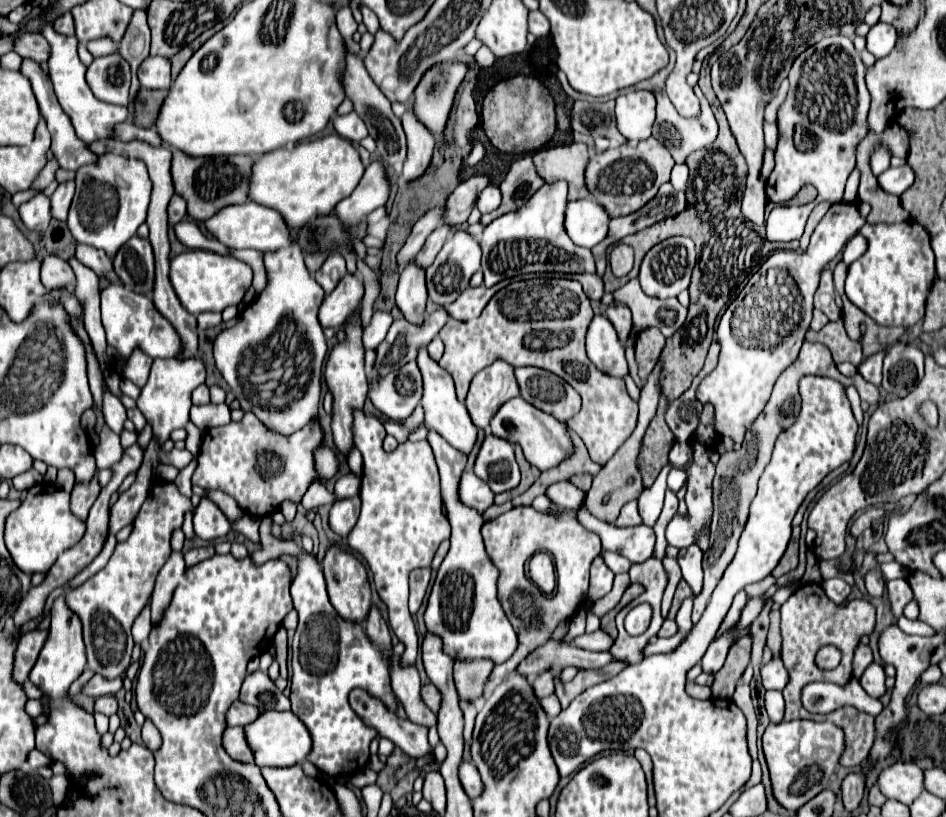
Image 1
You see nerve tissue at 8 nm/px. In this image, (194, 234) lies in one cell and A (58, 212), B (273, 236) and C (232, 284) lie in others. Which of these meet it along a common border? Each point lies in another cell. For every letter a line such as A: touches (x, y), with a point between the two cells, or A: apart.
A: apart
B: touches (221, 242)
C: touches (210, 250)

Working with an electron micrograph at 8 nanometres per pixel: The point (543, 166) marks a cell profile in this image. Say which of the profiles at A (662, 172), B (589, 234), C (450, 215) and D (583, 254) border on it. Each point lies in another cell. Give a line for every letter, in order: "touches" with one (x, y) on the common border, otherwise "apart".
A: touches (583, 176)
B: touches (579, 199)
C: apart
D: touches (566, 184)

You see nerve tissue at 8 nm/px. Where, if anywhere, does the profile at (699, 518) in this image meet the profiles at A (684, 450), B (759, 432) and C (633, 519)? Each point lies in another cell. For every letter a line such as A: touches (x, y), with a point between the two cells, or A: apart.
A: touches (692, 450)
B: touches (712, 510)
C: apart

